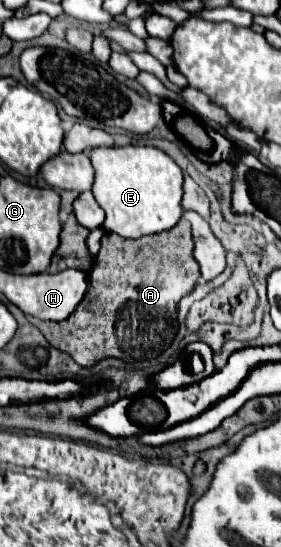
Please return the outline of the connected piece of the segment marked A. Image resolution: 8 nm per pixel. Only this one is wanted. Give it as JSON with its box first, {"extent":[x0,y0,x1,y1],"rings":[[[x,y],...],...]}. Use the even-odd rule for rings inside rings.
{"extent":[27,218,199,366],"rings":[[[185,218],[171,230],[143,236],[139,240],[125,240],[113,232],[103,234],[101,252],[97,254],[97,262],[89,270],[89,286],[75,308],[75,312],[61,320],[61,322],[45,322],[33,316],[27,316],[31,324],[35,324],[43,336],[59,350],[65,350],[73,356],[73,360],[81,366],[91,366],[101,358],[117,356],[125,362],[155,358],[167,348],[177,332],[177,302],[189,294],[199,278],[199,264],[193,258],[193,240],[191,240],[191,226]]]}

